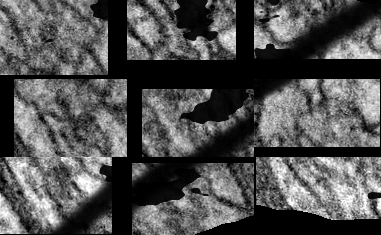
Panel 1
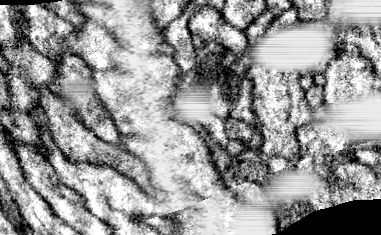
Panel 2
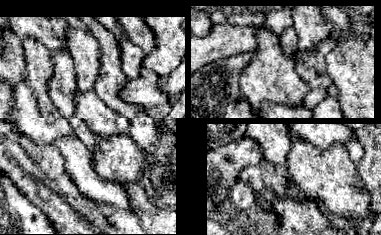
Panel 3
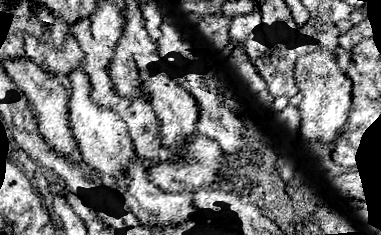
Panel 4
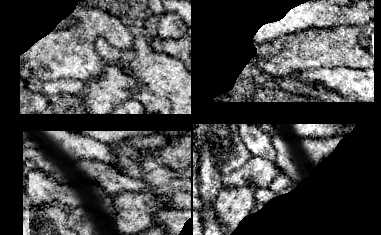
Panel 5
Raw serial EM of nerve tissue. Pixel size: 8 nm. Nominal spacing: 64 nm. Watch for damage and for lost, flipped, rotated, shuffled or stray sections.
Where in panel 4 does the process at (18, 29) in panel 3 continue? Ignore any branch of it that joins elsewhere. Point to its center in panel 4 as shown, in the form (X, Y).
(71, 0)

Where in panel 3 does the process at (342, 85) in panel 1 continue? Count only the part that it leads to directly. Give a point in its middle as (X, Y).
(355, 70)

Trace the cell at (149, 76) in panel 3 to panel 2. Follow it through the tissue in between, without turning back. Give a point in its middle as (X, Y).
(163, 71)

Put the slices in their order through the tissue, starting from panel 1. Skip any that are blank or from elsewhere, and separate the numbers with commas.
1, 2, 5, 4, 3

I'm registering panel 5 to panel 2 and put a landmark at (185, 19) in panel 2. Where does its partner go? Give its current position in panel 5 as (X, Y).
(271, 162)

